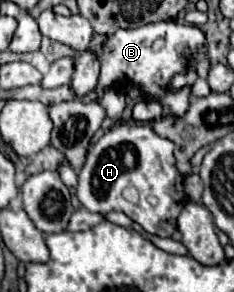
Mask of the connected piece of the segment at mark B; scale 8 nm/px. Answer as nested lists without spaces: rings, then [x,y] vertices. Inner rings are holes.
[[[174,20],[170,22],[156,22],[156,24],[146,24],[140,28],[120,28],[116,30],[110,40],[106,42],[106,48],[110,52],[110,56],[98,56],[102,62],[102,72],[100,72],[100,82],[96,86],[98,94],[104,94],[104,88],[116,86],[124,80],[132,80],[134,84],[142,86],[142,92],[150,98],[156,98],[162,102],[164,110],[162,114],[174,114],[174,116],[182,116],[186,112],[188,106],[188,98],[190,98],[190,90],[184,88],[176,94],[168,94],[166,88],[170,86],[170,80],[174,74],[184,72],[186,64],[184,64],[184,54],[188,52],[202,52],[204,48],[204,34],[200,28],[192,26],[192,24],[178,24]],[[162,38],[164,46],[160,50],[154,50],[154,42]]]

